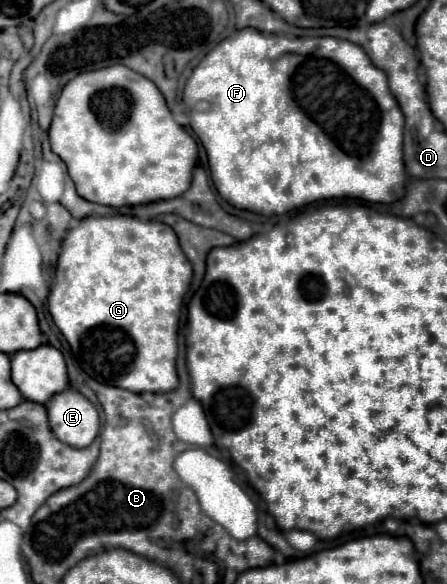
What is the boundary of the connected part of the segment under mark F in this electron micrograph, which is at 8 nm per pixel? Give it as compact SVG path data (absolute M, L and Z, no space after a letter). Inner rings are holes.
M242 28L242 30L236 30L232 36L228 36L228 38L224 38L216 48L212 48L202 60L200 60L200 64L194 68L194 72L192 72L192 76L188 78L188 82L186 82L186 86L184 86L184 98L192 98L194 102L190 102L190 106L194 106L196 102L200 102L200 100L206 100L206 102L210 102L210 110L208 112L192 112L190 114L190 128L196 132L196 136L202 140L202 144L204 144L204 148L206 148L206 154L208 154L208 164L210 164L210 172L212 172L212 182L214 182L214 186L216 186L216 190L222 194L222 198L224 200L228 200L232 206L236 206L236 208L244 208L244 210L252 210L252 212L258 212L258 214L264 214L264 216L272 216L272 214L284 214L284 212L290 212L292 208L300 208L300 206L304 206L304 204L310 204L310 202L316 202L316 200L322 200L322 198L342 198L342 196L350 196L350 198L362 198L362 200L368 200L368 202L384 202L384 204L390 204L390 202L396 202L396 200L400 200L402 196L404 196L404 188L406 188L406 170L404 170L404 160L402 160L402 128L404 128L404 116L402 116L402 112L400 112L400 106L398 106L398 102L396 102L396 98L392 96L392 92L388 90L388 78L386 78L386 74L382 72L382 70L378 70L372 62L370 62L370 58L366 56L366 52L360 48L360 46L356 46L356 44L352 44L352 42L348 42L348 40L338 40L338 38L296 38L296 40L288 40L286 36L276 36L276 34L264 34L264 32L260 32L260 30L256 30L256 28ZM296 56L304 56L304 62L298 66L298 70L294 72L294 62L298 62L298 58Z

